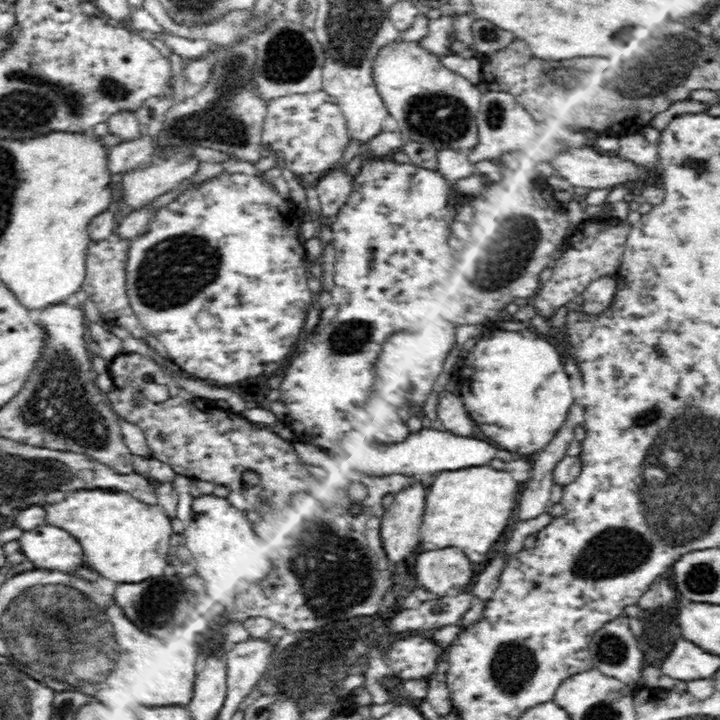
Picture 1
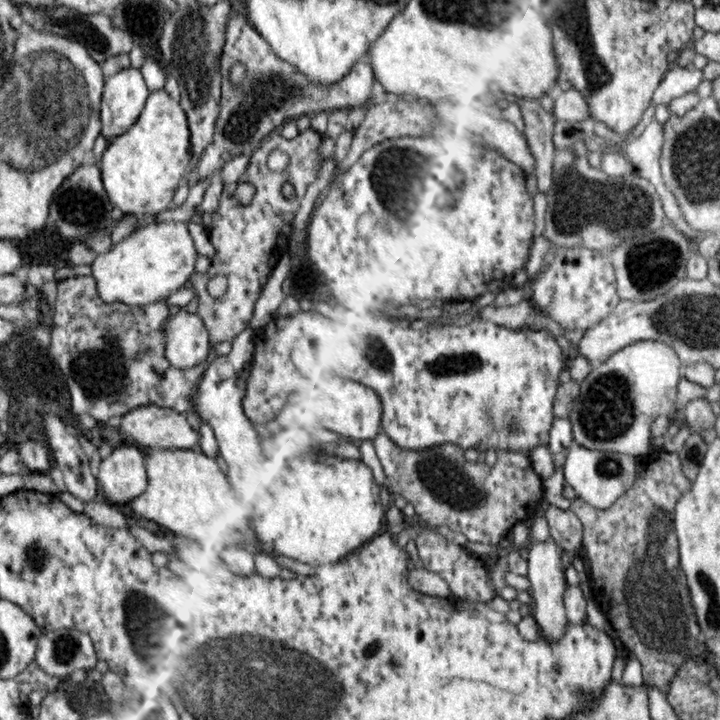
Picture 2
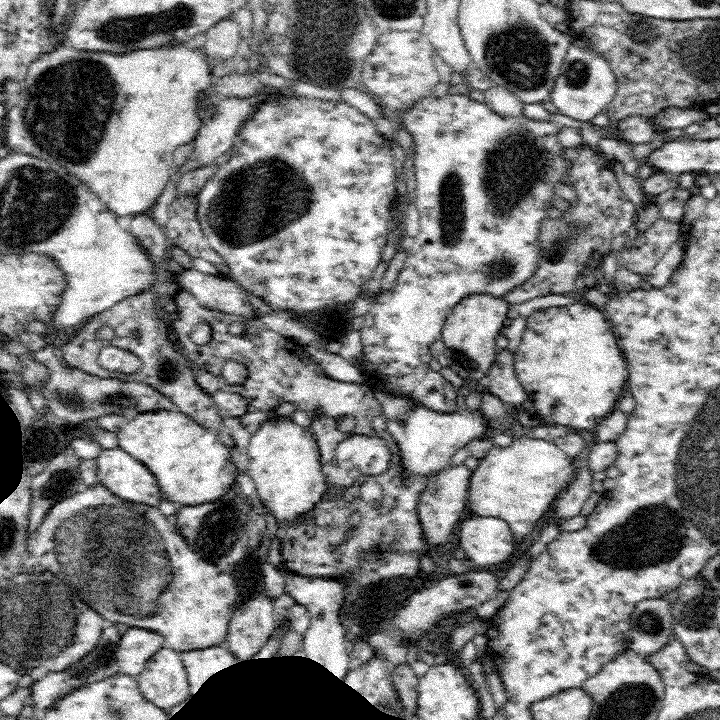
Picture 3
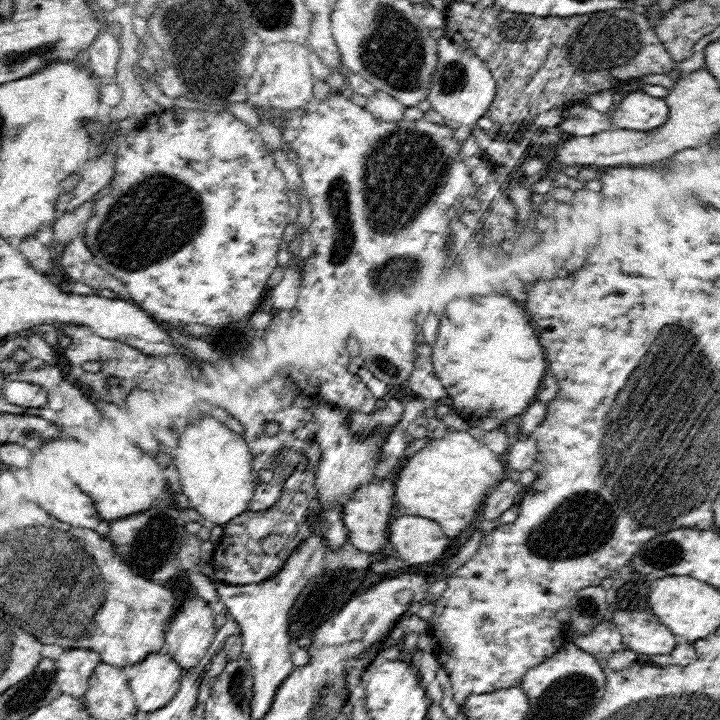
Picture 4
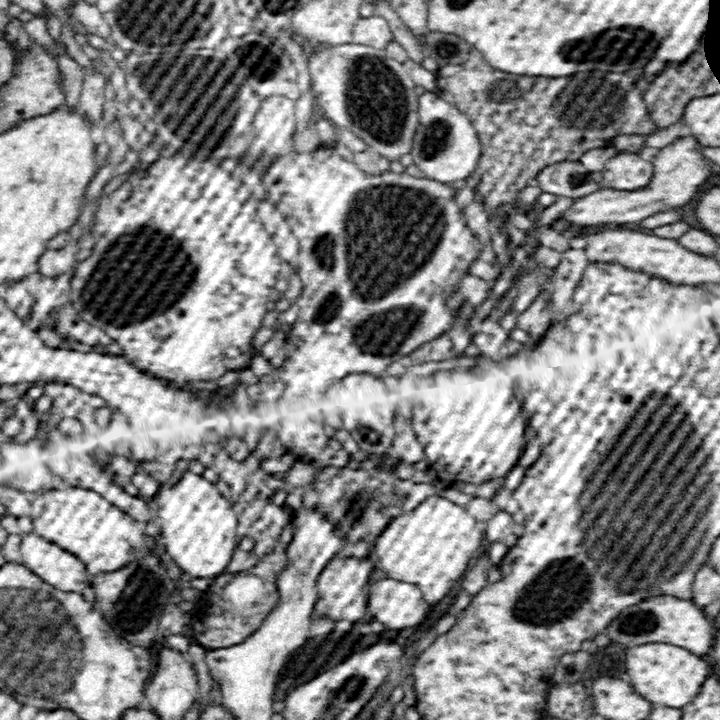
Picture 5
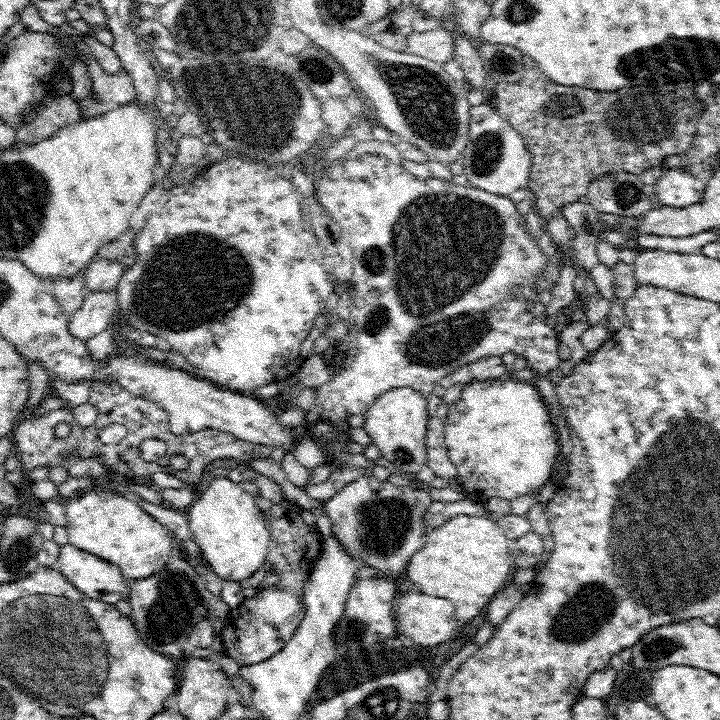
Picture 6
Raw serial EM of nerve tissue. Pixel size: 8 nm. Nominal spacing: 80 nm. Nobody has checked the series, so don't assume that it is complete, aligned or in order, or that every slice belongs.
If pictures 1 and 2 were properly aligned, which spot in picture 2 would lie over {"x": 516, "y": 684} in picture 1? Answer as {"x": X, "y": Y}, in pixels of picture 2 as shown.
{"x": 16, "y": 561}

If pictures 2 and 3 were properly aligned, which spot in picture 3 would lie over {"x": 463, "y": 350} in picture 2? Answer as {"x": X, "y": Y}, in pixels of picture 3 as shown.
{"x": 441, "y": 198}

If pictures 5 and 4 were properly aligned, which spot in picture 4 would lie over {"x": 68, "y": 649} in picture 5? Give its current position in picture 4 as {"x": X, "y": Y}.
{"x": 86, "y": 585}

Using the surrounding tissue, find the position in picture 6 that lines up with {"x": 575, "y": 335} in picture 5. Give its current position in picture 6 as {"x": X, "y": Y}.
{"x": 626, "y": 352}

